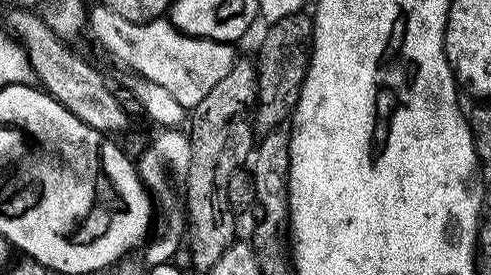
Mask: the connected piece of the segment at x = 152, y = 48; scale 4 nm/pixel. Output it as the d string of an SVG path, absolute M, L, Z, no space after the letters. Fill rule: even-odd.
M166 18L146 22L150 28L142 28L142 56L138 56L138 52L134 52L134 56L126 56L126 60L130 60L126 68L131 69L132 65L138 64L138 69L142 68L138 76L146 72L143 80L164 86L180 106L193 110L200 102L204 102L204 97L212 91L212 86L216 86L216 82L220 82L220 78L224 78L224 74L232 70L236 59L235 45L189 36Z

